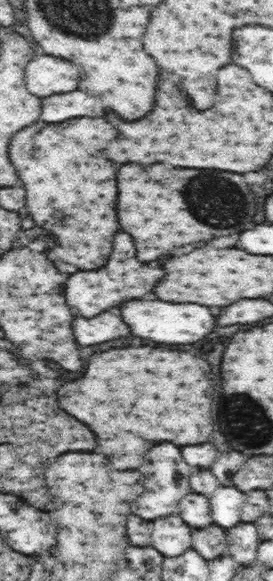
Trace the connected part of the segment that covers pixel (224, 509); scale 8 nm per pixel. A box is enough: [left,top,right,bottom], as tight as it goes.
[210,486,246,528]

